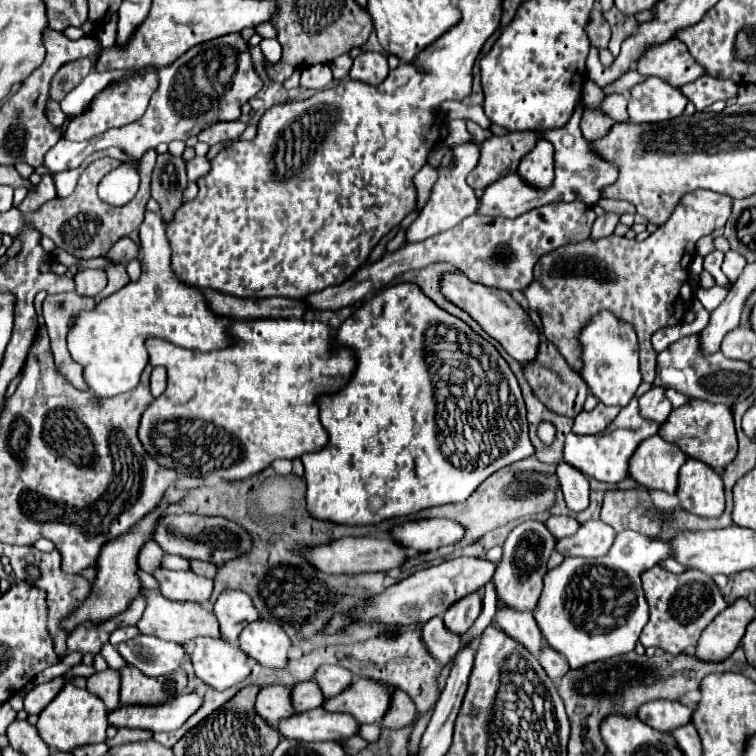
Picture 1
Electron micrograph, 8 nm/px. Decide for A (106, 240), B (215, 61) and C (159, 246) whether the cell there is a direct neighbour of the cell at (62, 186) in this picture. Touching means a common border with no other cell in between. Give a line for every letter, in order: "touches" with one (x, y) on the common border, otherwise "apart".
A: touches (76, 184)
B: touches (71, 168)
C: apart

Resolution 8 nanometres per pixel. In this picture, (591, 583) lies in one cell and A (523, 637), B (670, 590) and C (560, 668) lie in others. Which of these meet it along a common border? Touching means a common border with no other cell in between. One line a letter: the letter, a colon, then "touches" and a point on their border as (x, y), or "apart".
A: touches (538, 626)
B: touches (648, 612)
C: touches (558, 652)

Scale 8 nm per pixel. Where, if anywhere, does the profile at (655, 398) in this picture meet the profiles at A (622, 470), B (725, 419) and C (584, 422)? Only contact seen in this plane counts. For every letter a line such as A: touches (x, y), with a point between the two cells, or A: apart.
A: touches (643, 416)
B: touches (667, 417)
C: apart

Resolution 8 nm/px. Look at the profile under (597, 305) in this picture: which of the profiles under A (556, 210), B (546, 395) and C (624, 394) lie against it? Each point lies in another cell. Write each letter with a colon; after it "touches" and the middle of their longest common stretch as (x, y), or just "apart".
A: touches (547, 254)
B: touches (561, 354)
C: touches (620, 320)

